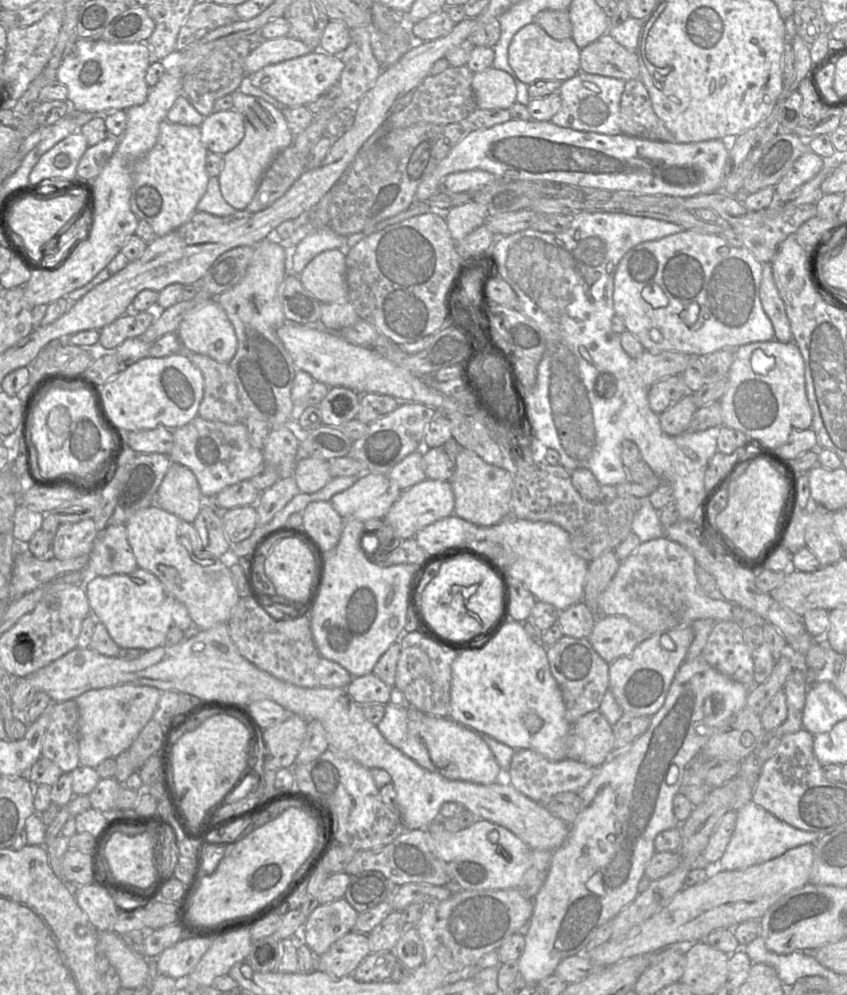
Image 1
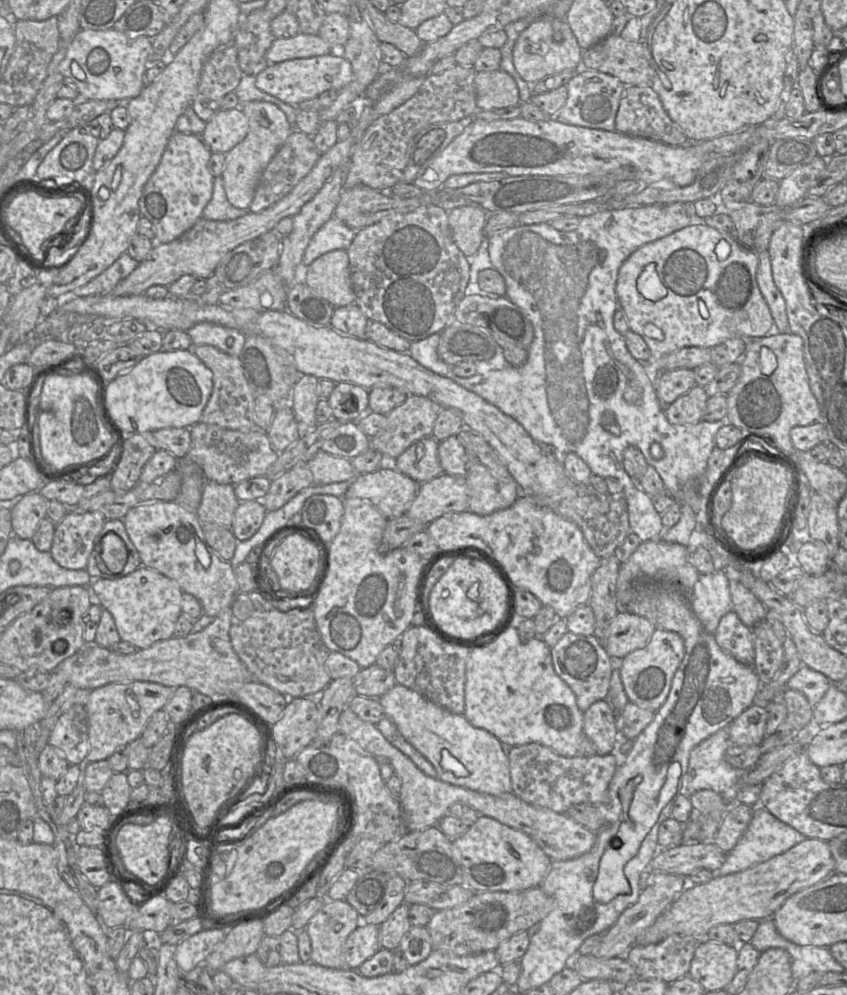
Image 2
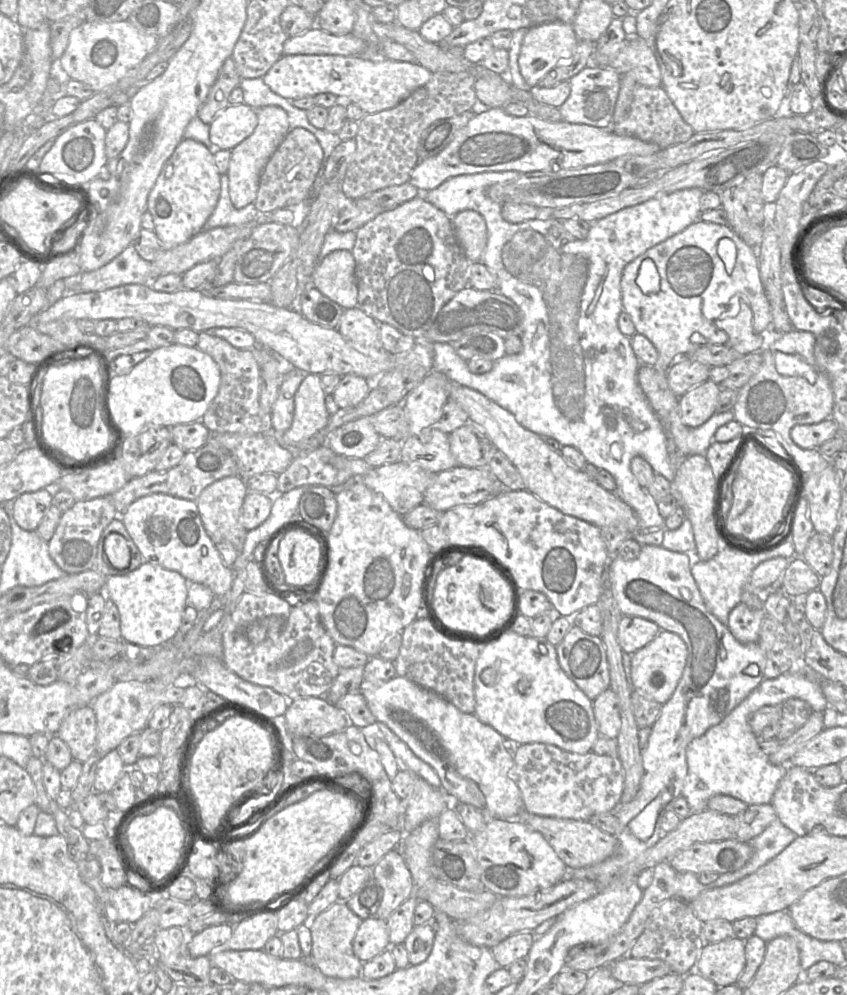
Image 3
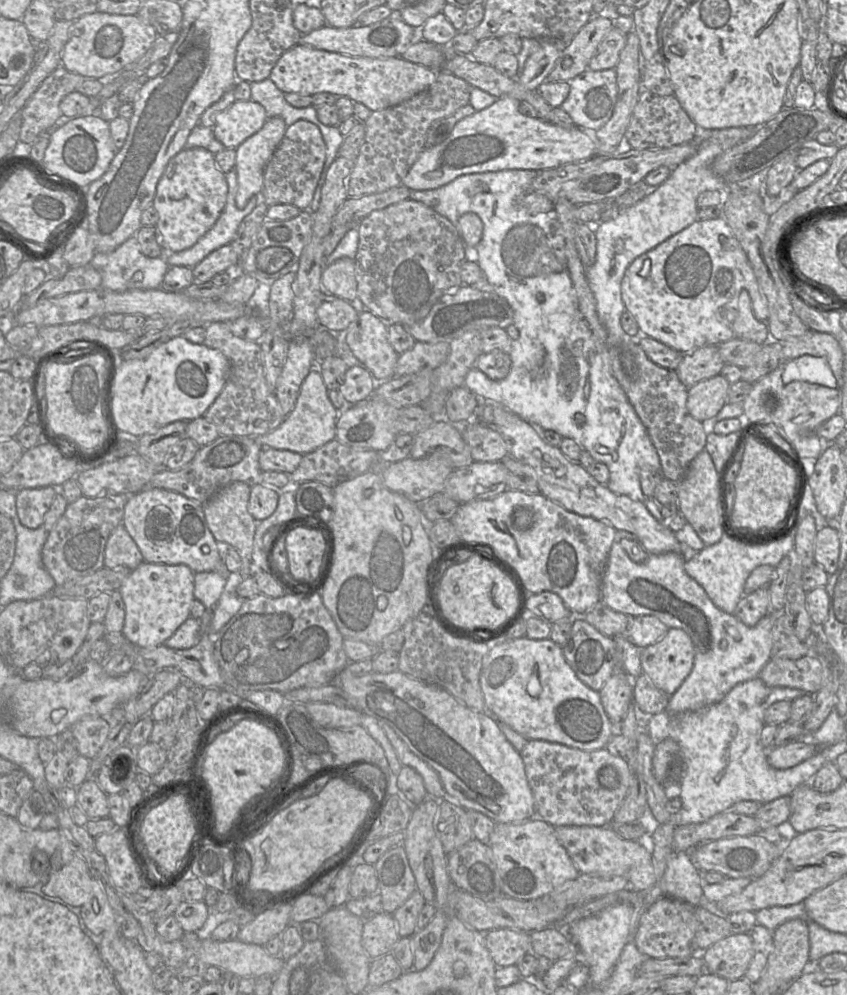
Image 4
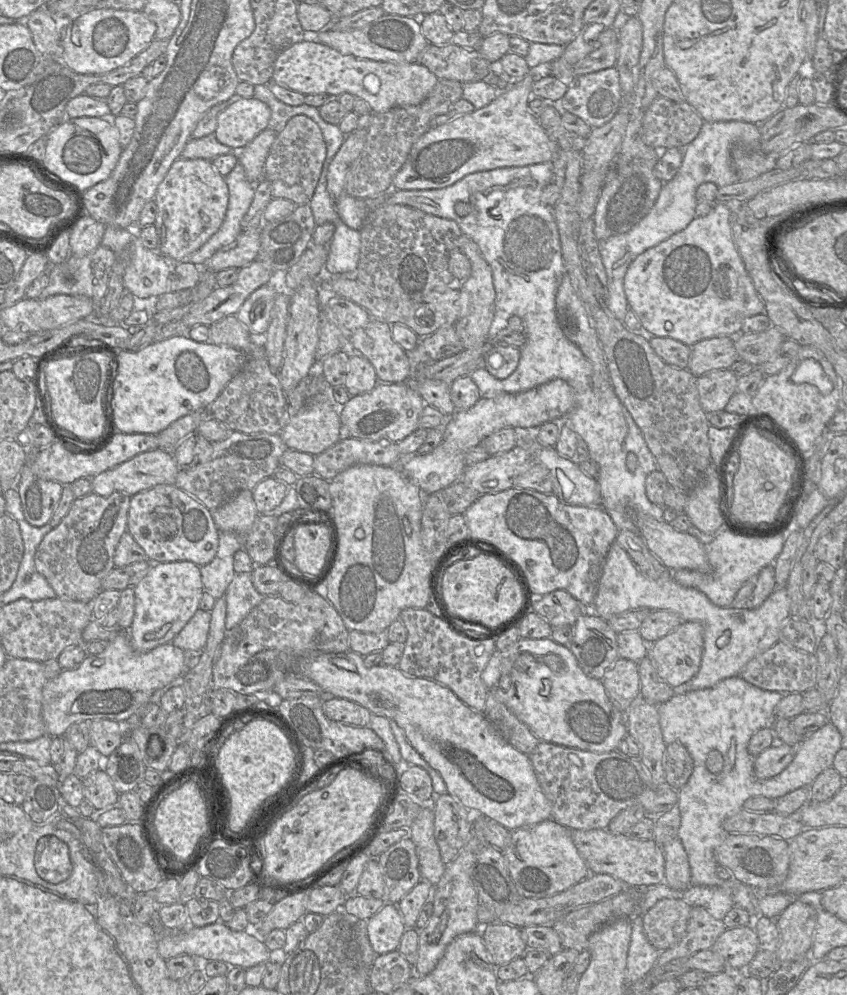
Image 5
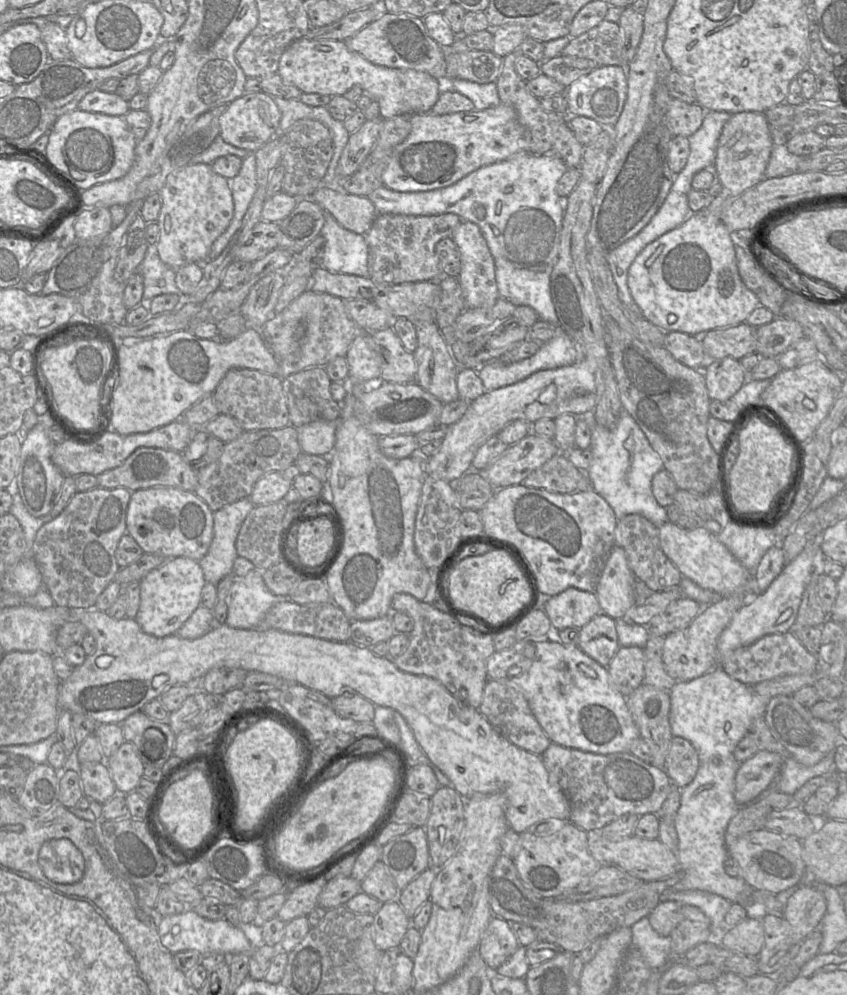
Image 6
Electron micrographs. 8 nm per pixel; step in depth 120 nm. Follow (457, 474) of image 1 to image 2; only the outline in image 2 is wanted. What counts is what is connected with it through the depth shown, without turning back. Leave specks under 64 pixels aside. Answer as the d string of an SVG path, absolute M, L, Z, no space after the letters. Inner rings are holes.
M479 461L470 463L464 479L468 488L468 510L478 515L506 509L521 494L513 477L498 478Z

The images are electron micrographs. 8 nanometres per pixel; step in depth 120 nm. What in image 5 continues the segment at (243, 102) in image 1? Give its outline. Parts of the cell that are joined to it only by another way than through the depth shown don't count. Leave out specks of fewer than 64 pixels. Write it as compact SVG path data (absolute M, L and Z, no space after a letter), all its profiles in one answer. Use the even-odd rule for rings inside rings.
M268 127L239 151L239 163L250 183L256 185L264 179L264 166L276 137L277 132Z

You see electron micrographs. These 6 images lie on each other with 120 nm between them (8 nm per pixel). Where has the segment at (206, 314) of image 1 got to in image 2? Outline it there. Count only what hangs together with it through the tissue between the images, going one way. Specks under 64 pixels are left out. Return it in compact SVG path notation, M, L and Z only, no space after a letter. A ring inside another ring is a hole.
M210 322L197 323L187 333L193 345L211 345L231 356L239 356L246 338L238 330Z

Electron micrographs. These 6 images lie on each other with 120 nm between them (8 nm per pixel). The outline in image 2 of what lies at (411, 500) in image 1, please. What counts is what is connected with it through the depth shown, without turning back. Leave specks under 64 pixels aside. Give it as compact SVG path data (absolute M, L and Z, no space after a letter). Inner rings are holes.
M442 473L420 485L406 514L427 525L448 512L468 510L468 488L464 477Z

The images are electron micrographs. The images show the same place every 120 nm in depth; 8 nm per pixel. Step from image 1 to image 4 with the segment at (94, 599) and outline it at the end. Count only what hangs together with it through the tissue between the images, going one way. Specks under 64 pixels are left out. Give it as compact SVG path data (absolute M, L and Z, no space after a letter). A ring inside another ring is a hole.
M143 562L133 569L118 589L124 605L123 635L132 643L155 648L164 644L190 617L194 598L195 573L184 564L167 565Z

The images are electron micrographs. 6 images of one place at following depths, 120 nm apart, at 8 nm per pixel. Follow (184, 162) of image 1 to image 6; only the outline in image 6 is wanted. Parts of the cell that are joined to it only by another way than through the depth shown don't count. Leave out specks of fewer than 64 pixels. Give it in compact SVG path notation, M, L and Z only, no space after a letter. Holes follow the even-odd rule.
M189 164L170 173L159 194L161 210L156 221L159 239L155 245L150 246L155 246L162 262L173 269L207 261L213 243L227 229L233 218L234 203L230 180L217 174L209 164Z

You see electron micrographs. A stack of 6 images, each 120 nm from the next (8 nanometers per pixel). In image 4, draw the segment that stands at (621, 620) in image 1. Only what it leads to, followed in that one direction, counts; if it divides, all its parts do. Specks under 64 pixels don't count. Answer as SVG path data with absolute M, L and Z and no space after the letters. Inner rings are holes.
M642 615L631 618L625 636L634 645L645 648L659 641L668 630L657 617Z

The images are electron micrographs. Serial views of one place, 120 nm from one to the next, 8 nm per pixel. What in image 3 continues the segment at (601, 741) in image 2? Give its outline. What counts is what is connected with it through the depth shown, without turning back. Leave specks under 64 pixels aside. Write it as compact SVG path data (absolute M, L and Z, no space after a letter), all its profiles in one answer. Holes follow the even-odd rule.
M611 688L593 700L594 716L600 736L616 739L621 726L619 699Z

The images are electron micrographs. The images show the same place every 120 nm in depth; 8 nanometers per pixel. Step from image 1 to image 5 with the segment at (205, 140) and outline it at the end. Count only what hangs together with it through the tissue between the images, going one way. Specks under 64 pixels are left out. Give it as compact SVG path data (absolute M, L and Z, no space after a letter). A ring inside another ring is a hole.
M255 97L230 100L232 103L218 116L215 136L223 145L243 149L269 127L271 110Z

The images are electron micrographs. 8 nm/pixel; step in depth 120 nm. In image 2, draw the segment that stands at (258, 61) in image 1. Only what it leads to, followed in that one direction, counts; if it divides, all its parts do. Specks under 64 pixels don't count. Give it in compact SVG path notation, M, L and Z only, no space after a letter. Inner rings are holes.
M303 34L288 38L275 38L266 52L266 59L270 64L297 58L309 58L333 52L332 47L318 34Z

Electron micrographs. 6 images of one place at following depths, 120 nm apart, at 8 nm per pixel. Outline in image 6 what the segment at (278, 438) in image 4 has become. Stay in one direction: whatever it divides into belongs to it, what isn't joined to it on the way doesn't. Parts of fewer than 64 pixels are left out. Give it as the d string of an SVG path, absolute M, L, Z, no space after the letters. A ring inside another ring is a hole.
M318 420L298 427L302 453L329 457L336 441L337 422Z

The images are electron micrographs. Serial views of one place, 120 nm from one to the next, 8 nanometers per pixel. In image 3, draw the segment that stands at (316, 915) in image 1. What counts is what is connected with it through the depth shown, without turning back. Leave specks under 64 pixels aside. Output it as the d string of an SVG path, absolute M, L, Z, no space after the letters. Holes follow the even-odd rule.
M337 901L328 909L318 914L316 917L311 917L309 927L312 936L312 952L309 958L303 958L316 966L324 975L333 978L350 979L362 977L361 962L354 954L352 942L355 934L362 922L362 919L348 908L345 901Z

